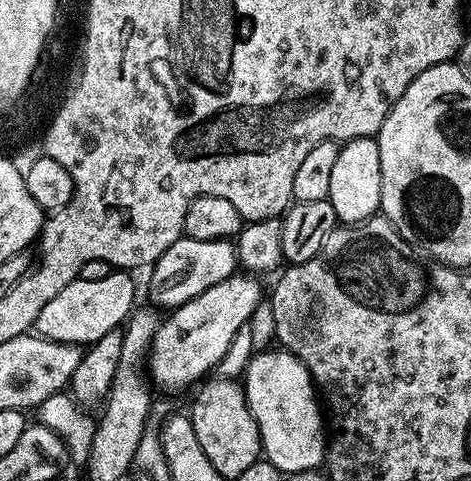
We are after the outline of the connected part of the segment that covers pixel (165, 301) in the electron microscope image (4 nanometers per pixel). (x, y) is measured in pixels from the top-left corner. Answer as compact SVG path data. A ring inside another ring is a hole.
M181 237L176 240L176 244L172 244L172 248L168 248L168 252L164 252L164 256L160 256L160 260L154 263L150 274L150 298L149 301L155 307L173 308L183 306L188 300L192 300L196 296L200 296L200 292L204 292L208 288L212 288L212 284L220 284L220 280L228 280L239 269L238 251L235 243L230 240L196 240L195 238Z

